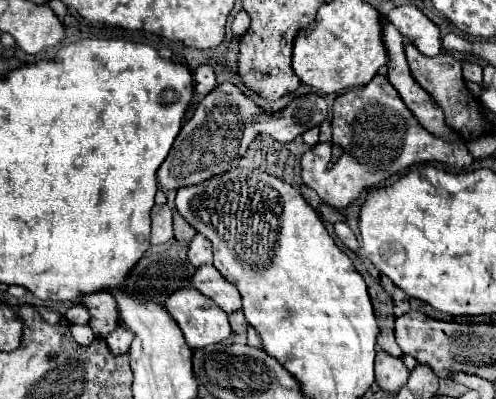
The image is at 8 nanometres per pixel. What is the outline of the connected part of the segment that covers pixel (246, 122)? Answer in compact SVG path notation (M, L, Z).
M223 82L197 104L189 122L183 124L169 156L157 170L157 182L163 190L179 190L183 186L201 184L217 174L225 174L229 168L239 166L239 160L257 136L271 136L273 140L285 144L301 136L305 130L319 126L325 118L327 104L315 92L297 96L285 108L269 114L245 96L233 82Z

